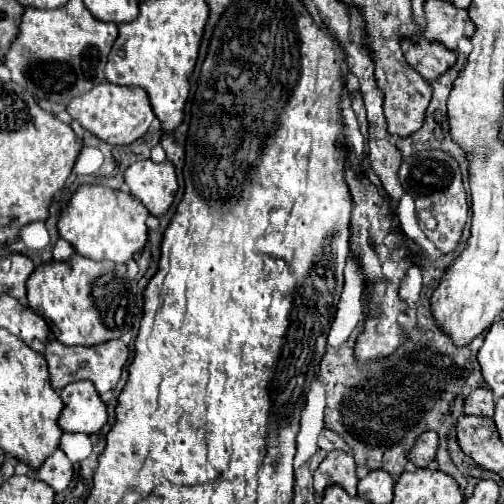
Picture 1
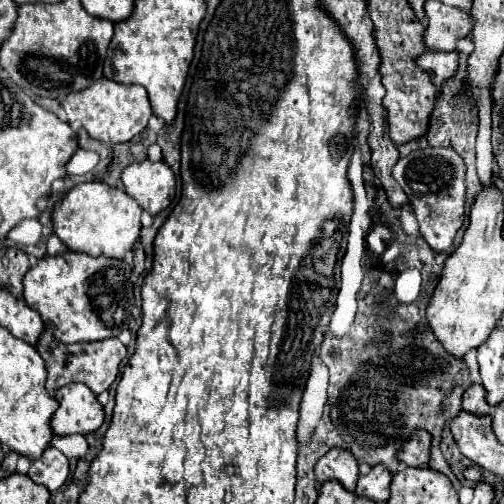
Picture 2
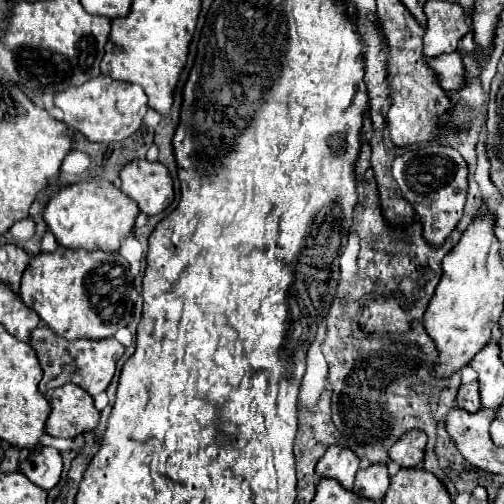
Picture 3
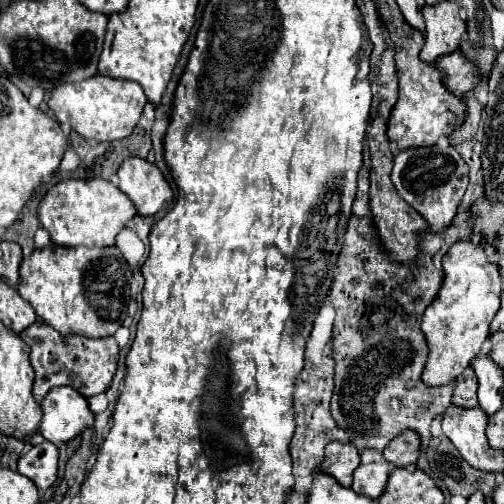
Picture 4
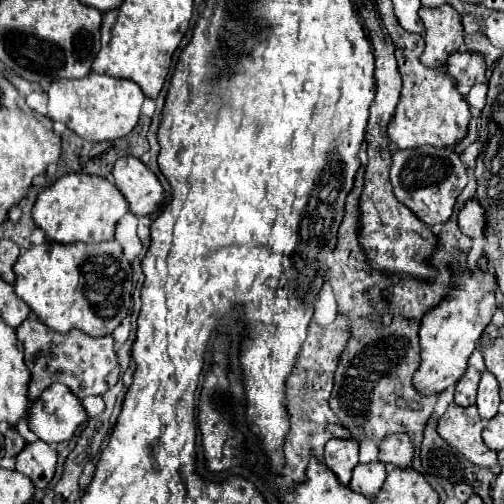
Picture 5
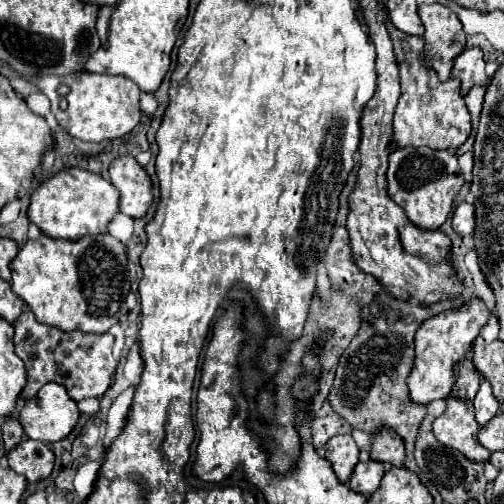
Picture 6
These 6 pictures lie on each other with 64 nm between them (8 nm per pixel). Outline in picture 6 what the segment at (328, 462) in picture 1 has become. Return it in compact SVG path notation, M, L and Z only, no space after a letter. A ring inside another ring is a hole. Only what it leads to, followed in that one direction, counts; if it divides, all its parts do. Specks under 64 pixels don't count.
M342 434L342 436L334 436L332 440L328 440L326 444L326 458L330 460L336 476L340 478L340 482L348 482L354 466L358 464L358 446L352 440L350 434Z

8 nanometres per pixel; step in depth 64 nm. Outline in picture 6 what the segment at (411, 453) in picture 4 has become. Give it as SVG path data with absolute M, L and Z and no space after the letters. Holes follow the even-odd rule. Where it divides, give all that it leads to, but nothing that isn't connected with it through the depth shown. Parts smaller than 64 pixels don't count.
M378 428L370 444L370 458L390 462L400 468L404 464L404 442L392 428Z

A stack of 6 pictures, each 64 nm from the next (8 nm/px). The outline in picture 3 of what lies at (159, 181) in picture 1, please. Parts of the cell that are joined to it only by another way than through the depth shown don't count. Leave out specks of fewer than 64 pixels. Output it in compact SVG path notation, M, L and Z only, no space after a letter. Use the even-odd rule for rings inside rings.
M132 160L120 170L120 190L128 194L146 216L164 212L174 200L172 178L160 162Z

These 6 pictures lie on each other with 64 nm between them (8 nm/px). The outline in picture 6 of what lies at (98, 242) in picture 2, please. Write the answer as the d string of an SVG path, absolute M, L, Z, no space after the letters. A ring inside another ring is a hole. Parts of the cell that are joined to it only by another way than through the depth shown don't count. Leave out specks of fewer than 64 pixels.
M66 168L46 178L32 192L28 206L28 218L42 230L42 234L64 240L76 240L78 236L106 232L106 226L116 212L118 192L112 188L112 182L82 168Z

